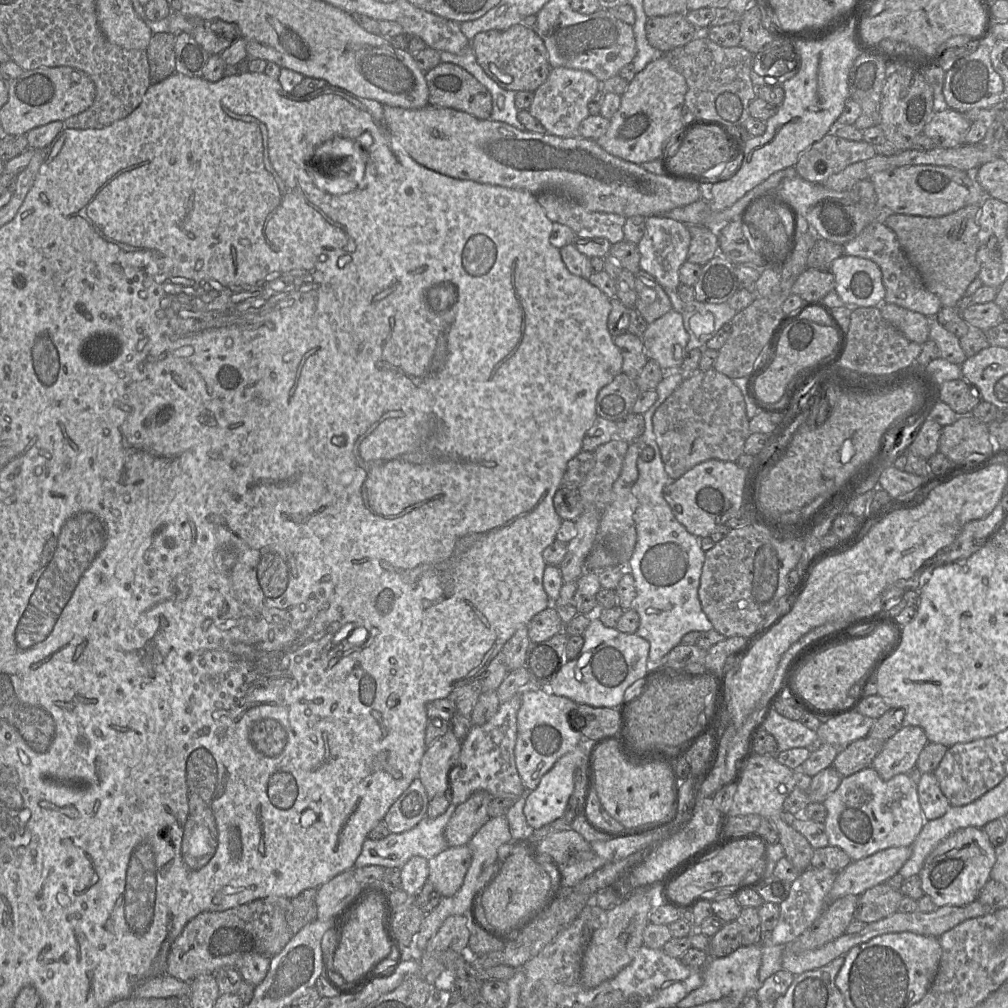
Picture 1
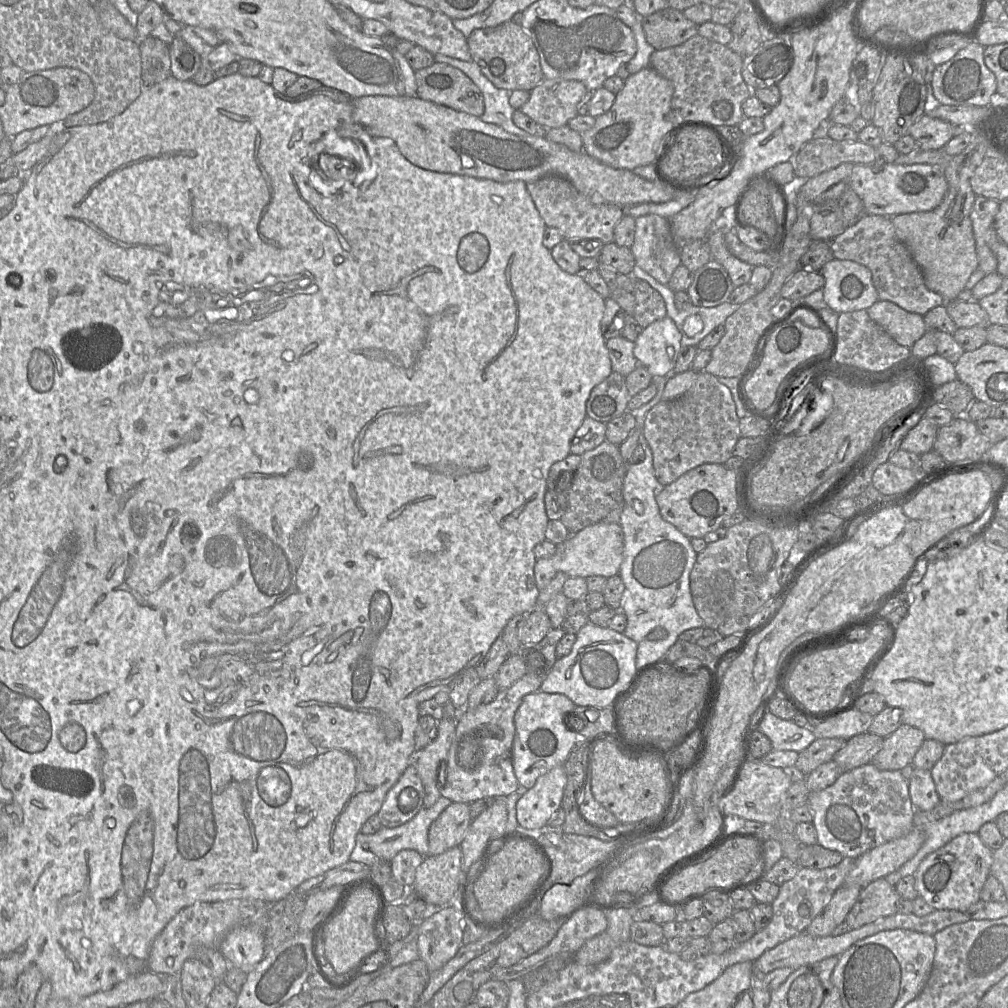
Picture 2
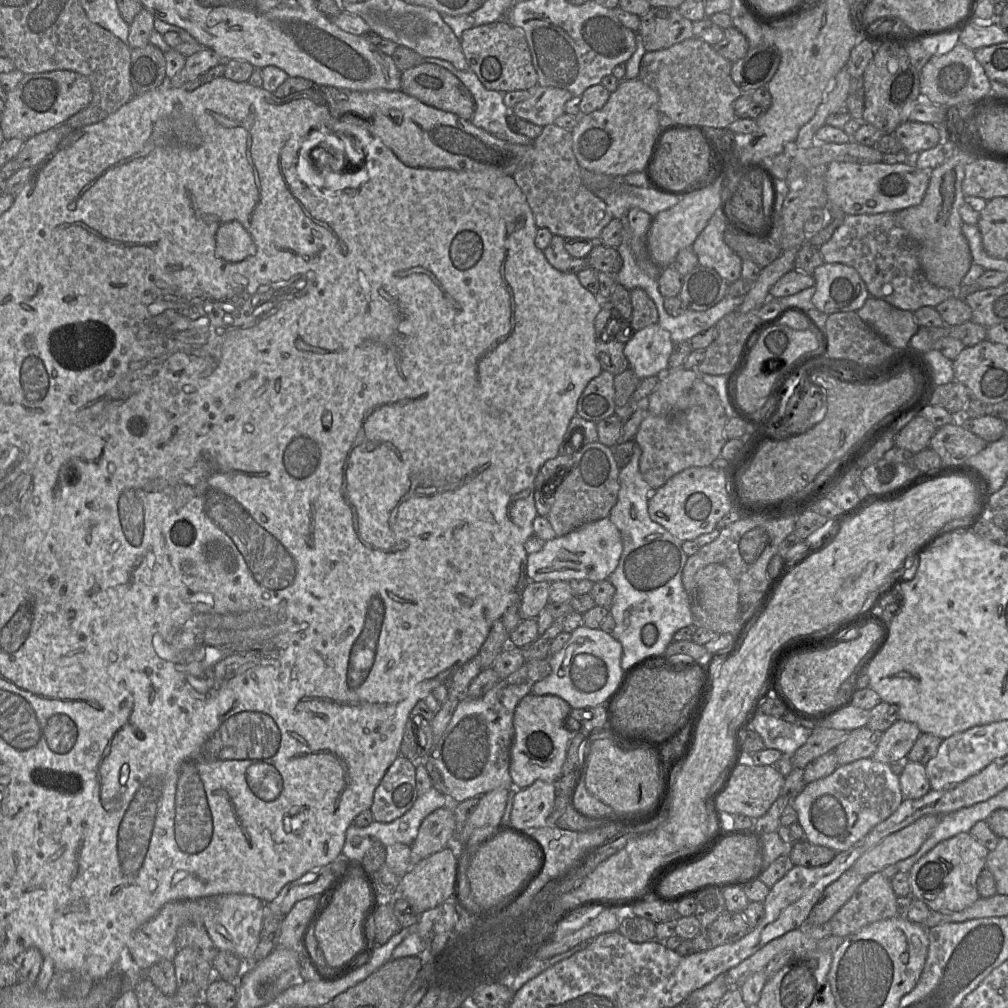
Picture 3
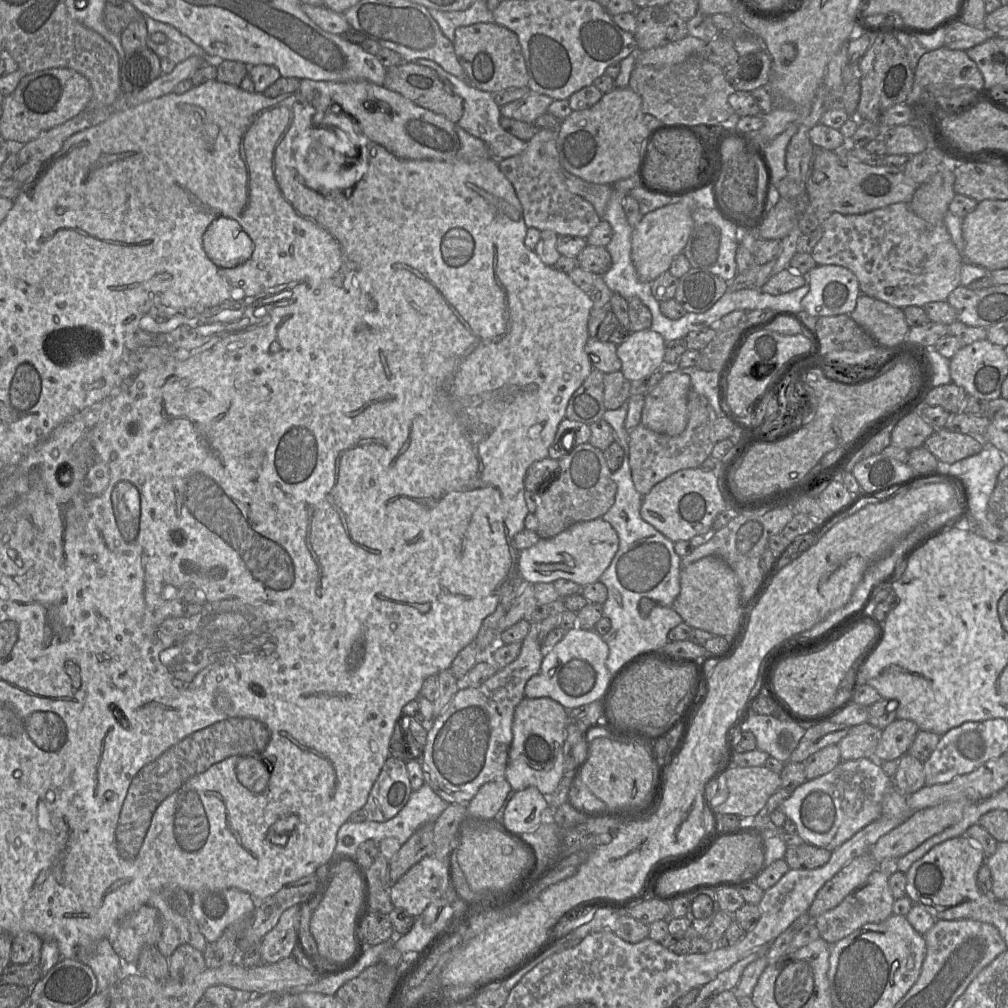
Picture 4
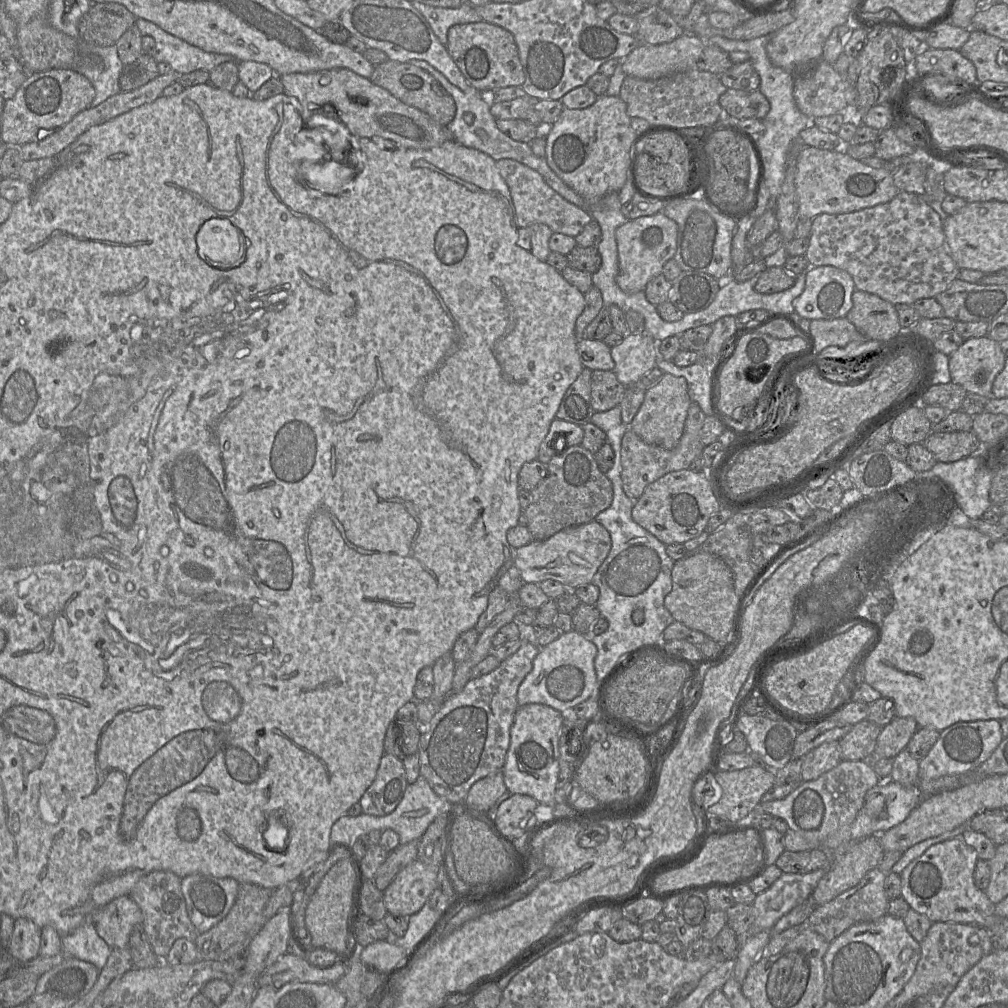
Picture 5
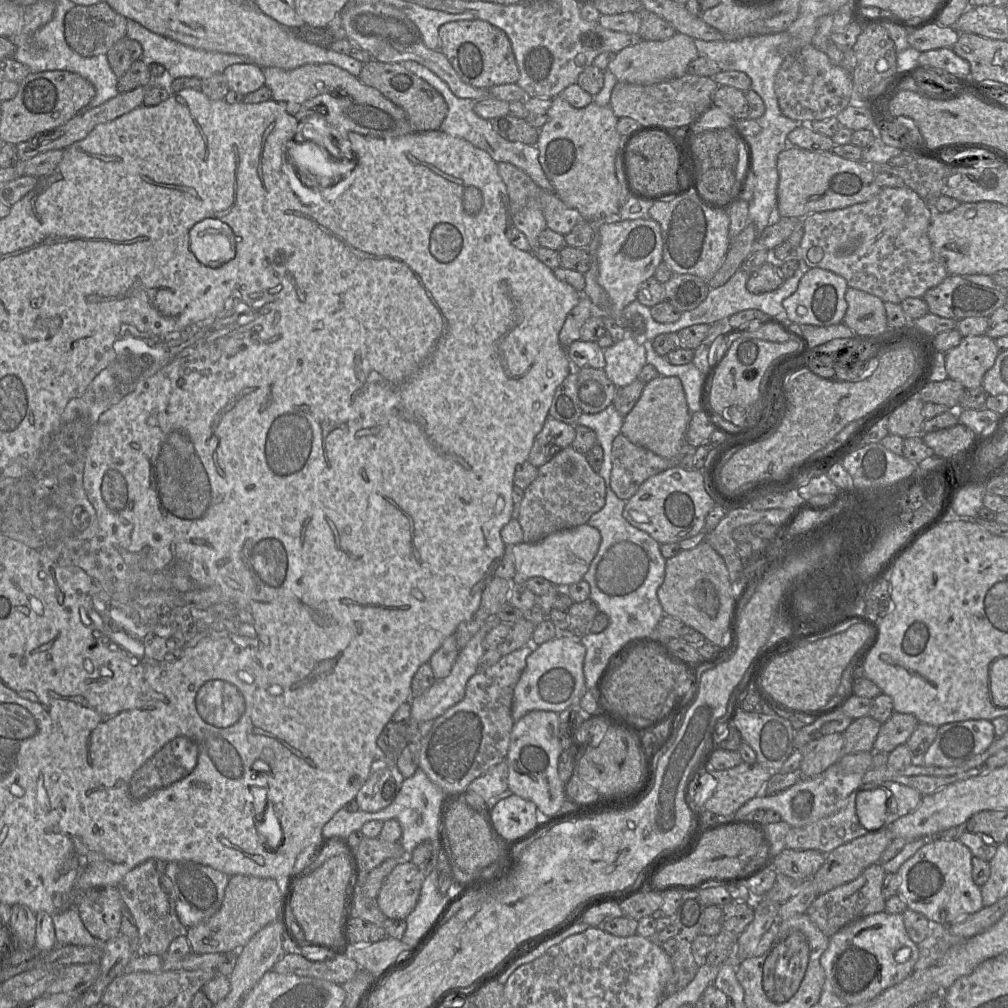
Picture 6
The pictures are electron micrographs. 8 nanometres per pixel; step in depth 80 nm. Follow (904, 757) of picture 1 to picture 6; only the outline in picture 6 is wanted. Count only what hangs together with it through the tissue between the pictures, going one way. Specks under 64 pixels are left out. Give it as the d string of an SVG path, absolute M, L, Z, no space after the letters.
M894 711L881 726L874 744L875 753L889 754L896 747L906 744L918 723L913 714Z

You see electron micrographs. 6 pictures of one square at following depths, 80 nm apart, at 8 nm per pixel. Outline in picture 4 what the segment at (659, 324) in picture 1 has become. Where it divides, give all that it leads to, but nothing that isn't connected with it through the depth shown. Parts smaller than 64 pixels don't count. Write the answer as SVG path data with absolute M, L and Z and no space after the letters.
M651 329L632 332L626 341L617 345L616 354L622 363L620 371L630 382L641 380L652 374L662 364L664 349L665 340L659 333Z

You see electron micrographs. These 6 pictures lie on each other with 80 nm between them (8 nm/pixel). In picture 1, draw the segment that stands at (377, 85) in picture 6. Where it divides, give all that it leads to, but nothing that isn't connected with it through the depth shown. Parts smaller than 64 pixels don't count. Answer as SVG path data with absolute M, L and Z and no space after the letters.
M441 62L425 73L429 105L452 108L479 119L489 119L493 100L489 90L464 68Z

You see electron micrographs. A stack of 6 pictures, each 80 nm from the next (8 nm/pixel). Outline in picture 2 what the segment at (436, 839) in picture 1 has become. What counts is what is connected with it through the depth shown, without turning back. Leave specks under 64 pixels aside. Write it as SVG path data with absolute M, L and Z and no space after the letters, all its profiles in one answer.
M441 796L437 802L430 808L422 808L411 820L394 827L381 827L374 834L363 834L359 832L356 836L356 845L350 855L350 861L359 862L372 866L379 861L390 862L394 856L401 850L415 850L423 856L428 854L428 831L434 820L446 809L452 802Z

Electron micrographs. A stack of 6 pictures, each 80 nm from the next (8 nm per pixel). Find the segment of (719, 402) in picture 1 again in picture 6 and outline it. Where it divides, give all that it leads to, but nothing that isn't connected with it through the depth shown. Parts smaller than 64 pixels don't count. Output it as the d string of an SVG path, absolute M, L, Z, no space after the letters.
M619 434L612 443L611 461L609 486L618 498L627 501L637 492L639 486L646 479L667 469L677 467L678 455L676 455L676 458L663 458L648 449L633 444L624 435Z

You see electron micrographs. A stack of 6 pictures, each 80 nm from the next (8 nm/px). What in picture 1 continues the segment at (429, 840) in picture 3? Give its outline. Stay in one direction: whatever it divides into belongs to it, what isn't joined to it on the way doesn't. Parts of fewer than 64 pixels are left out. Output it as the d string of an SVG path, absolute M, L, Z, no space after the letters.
M485 790L475 791L463 803L456 806L449 822L447 823L444 836L448 847L466 845L471 837L490 819L488 806L493 796Z

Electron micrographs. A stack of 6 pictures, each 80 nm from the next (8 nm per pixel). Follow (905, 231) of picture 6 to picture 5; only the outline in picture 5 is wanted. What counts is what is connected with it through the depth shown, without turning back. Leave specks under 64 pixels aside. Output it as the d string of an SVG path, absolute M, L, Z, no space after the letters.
M900 191L891 201L844 214L817 215L812 219L805 257L810 266L834 266L848 272L856 290L879 296L893 305L912 305L917 300L935 298L958 278L957 266L946 244L943 220L923 195Z

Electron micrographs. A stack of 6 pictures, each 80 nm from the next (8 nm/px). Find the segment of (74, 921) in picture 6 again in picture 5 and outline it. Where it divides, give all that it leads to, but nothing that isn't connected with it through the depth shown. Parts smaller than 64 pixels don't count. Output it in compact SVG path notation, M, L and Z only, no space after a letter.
M85 922L61 939L66 956L94 964L100 971L106 964L112 948L98 935L91 922Z

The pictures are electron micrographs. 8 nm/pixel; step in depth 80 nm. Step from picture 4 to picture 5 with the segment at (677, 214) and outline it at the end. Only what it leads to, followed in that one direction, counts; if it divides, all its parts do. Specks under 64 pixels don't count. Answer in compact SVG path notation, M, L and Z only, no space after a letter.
M662 212L629 219L615 231L619 270L617 285L627 293L644 290L646 284L662 273L664 264L673 259L677 249L677 224Z

